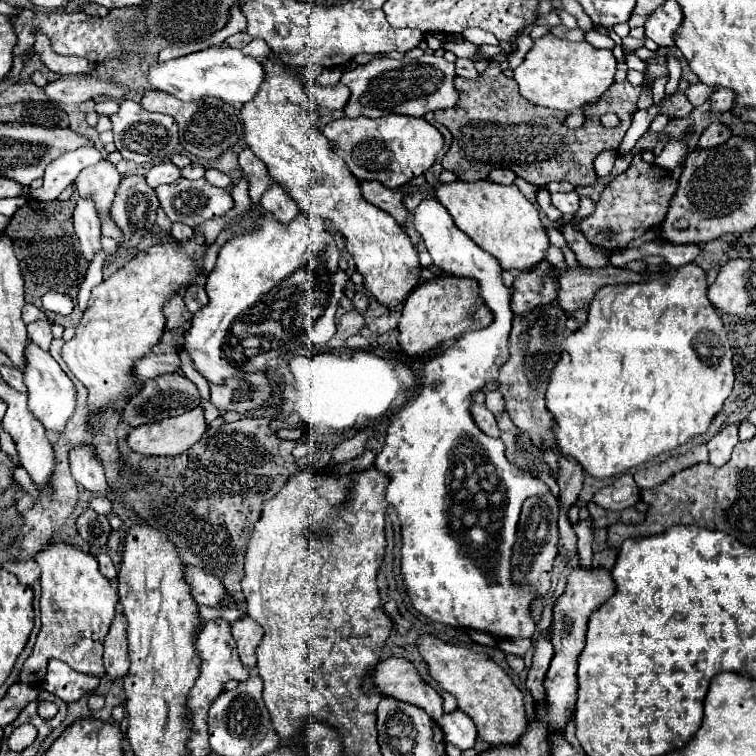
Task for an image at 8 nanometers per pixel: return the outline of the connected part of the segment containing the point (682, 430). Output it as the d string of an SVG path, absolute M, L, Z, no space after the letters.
M687 263L681 267L675 267L673 271L665 271L659 275L653 275L651 279L643 279L639 283L621 283L621 285L607 285L597 291L593 303L589 305L589 319L571 335L567 335L561 343L561 359L555 365L547 389L547 409L557 421L555 433L557 433L557 445L563 455L573 457L583 465L587 473L593 477L611 477L617 473L623 473L635 465L641 465L655 455L663 451L671 451L677 445L687 443L691 437L701 435L711 425L713 417L723 409L725 399L731 395L735 381L733 373L733 351L727 341L727 333L721 321L721 315L717 315L717 309L707 299L707 273L697 263Z

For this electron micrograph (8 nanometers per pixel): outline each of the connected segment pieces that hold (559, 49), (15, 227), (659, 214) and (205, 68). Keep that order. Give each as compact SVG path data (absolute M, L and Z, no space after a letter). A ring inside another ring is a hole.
M543 35L541 39L533 41L533 47L525 55L523 63L513 69L519 91L527 101L555 111L565 111L581 121L587 117L585 109L595 105L611 87L615 81L615 71L617 61L609 49L595 49L585 41L571 43L553 35Z
M77 193L69 201L35 201L31 199L23 205L11 219L7 233L13 239L17 259L21 263L23 279L25 279L25 299L41 309L41 297L47 291L59 291L69 295L73 301L77 299L79 285L87 273L87 259L79 253L77 235L73 231L73 209L75 209Z
M635 155L631 167L607 185L607 189L601 193L597 209L587 219L577 221L577 227L591 245L599 245L601 249L611 253L621 251L633 239L641 237L647 229L655 227L661 219L665 219L669 201L675 191L677 181L673 181L667 171L651 163L643 163L641 155Z
M213 47L213 49L197 51L187 57L155 63L147 69L147 81L151 89L171 93L185 103L199 101L205 97L215 97L233 107L239 107L255 97L263 79L265 79L265 71L257 59L247 57L239 49L229 49L229 47Z

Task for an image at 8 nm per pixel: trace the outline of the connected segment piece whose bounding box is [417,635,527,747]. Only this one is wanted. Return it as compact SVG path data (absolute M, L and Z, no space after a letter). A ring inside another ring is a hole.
M429 635L419 637L417 647L423 659L429 663L431 675L435 677L439 687L449 691L457 699L459 709L473 719L481 741L489 743L491 747L519 743L527 729L523 693L513 685L511 677L499 665L495 665L481 653L473 653L457 645L447 645Z

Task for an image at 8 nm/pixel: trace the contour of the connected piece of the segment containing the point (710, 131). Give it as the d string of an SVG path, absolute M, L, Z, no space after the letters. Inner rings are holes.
M711 123L699 137L699 145L703 149L709 149L709 147L717 147L721 143L725 143L727 139L731 137L731 129L723 123Z

